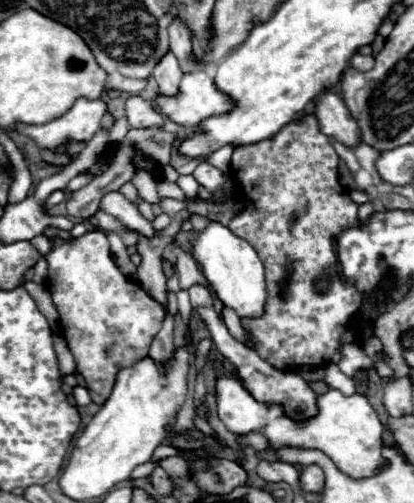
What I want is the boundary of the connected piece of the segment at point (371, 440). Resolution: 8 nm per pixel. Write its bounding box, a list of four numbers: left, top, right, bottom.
[216,377,382,477]

